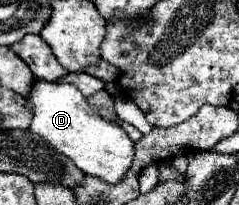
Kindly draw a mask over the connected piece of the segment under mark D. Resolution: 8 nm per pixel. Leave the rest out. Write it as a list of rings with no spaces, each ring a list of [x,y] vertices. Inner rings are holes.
[[[34,77],[24,99],[26,109],[32,113],[32,133],[40,135],[58,153],[70,157],[86,175],[96,175],[108,183],[116,183],[120,177],[124,177],[124,173],[132,165],[134,141],[120,125],[102,119],[74,85],[48,83],[40,77]]]

